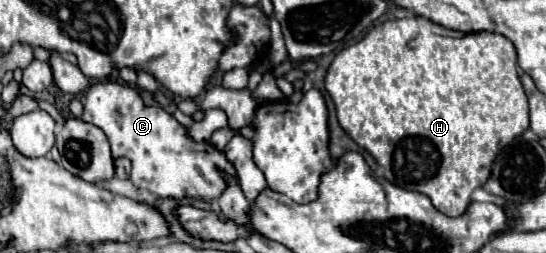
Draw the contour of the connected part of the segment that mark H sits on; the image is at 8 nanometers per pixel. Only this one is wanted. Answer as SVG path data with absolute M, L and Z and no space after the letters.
M414 16L414 18L402 18L402 20L388 20L382 24L376 24L372 32L368 32L360 42L340 50L336 58L332 60L328 74L326 74L326 90L332 96L338 112L338 122L340 126L350 134L350 138L364 150L372 154L372 158L384 168L384 178L392 182L394 186L400 186L404 190L414 190L420 194L426 194L434 208L440 210L446 216L462 216L468 212L470 206L470 196L476 188L484 186L486 180L490 178L492 166L500 150L510 144L516 136L524 134L530 128L530 118L528 118L528 98L524 94L522 82L516 72L516 48L514 44L496 32L476 32L476 34L464 34L456 32L450 28L444 28L424 16Z

